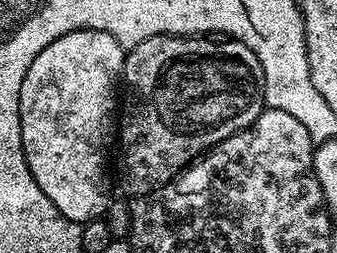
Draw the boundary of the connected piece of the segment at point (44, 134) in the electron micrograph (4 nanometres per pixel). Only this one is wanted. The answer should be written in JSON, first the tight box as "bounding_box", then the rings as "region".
{"bounding_box":[19,31,124,225],"region":[[[70,31],[61,37],[57,37],[37,57],[33,60],[33,65],[29,65],[29,73],[25,73],[25,81],[21,81],[21,93],[19,94],[19,116],[21,117],[21,141],[23,142],[23,156],[29,165],[29,173],[37,185],[41,185],[41,193],[57,205],[57,209],[65,217],[69,217],[74,223],[80,225],[88,223],[90,219],[97,219],[107,214],[107,206],[112,203],[113,195],[107,192],[107,167],[103,164],[103,154],[107,151],[107,146],[112,146],[113,136],[117,131],[117,84],[121,79],[123,70],[124,47],[119,44],[109,33],[104,31]]]}

